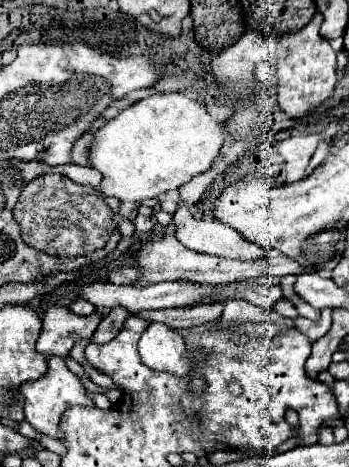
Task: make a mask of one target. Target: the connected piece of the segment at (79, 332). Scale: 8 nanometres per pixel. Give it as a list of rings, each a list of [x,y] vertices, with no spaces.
[[[50,306],[42,316],[42,332],[36,350],[44,356],[66,356],[76,340],[92,338],[100,324],[100,316],[76,316],[66,306]]]

